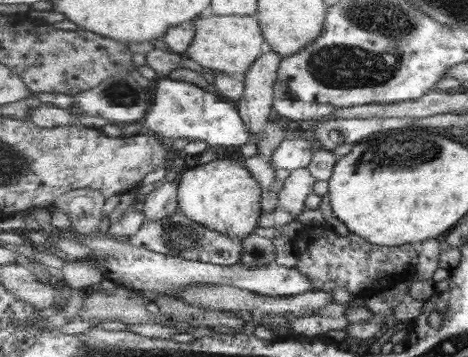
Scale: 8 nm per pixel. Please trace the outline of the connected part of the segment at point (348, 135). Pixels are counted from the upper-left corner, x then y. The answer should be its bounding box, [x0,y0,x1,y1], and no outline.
[309,118,415,151]

